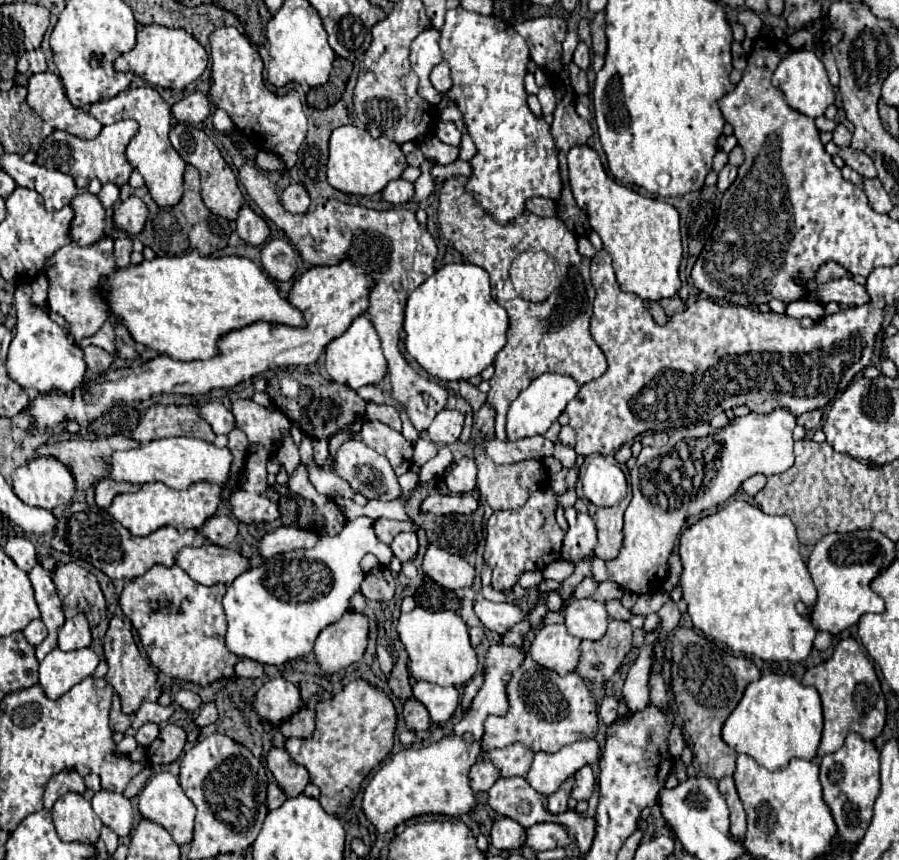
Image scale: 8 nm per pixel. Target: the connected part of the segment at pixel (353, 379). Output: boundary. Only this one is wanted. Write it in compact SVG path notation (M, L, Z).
M361 314L353 320L353 324L335 340L331 340L325 348L327 360L325 360L325 368L327 374L337 382L337 384L347 384L349 388L359 388L359 386L367 386L367 384L377 384L379 380L383 380L385 372L387 372L387 360L383 356L381 350L381 342L379 336L375 332L375 328L371 326L367 314Z

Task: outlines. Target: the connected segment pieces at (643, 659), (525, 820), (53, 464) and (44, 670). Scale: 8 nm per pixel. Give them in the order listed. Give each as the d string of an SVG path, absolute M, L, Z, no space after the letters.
M649 632L647 638L645 638L645 644L643 648L639 650L639 656L637 656L637 662L631 666L629 670L629 676L625 680L625 686L623 686L623 702L627 704L629 712L641 712L645 710L651 700L649 700L649 670L651 670L651 658L649 658L649 652L651 652L651 644L653 640L657 638L657 632Z
M521 776L499 778L487 794L487 802L495 812L513 818L523 828L537 822L553 822L553 816L543 806L543 798Z
M37 456L37 458L29 460L25 466L19 466L13 472L11 484L13 484L15 494L25 504L47 508L47 510L53 510L55 506L61 506L61 504L69 504L75 494L75 478L73 478L71 470L53 456Z
M53 648L39 664L39 684L51 700L61 698L71 686L79 684L95 672L99 656L91 648L63 652Z

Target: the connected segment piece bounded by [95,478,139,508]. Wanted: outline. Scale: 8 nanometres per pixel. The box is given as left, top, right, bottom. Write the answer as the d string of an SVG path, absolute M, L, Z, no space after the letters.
M103 478L95 486L95 504L101 506L101 508L107 508L117 494L121 494L121 492L137 492L137 490L139 490L137 484L117 482L117 480L111 480L111 478Z

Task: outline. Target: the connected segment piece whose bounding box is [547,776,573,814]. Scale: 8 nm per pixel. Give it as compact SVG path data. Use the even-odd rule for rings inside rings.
M573 776L567 778L561 784L561 788L547 798L547 808L549 808L551 814L563 814L567 810L567 800L571 796L571 786L573 786Z

